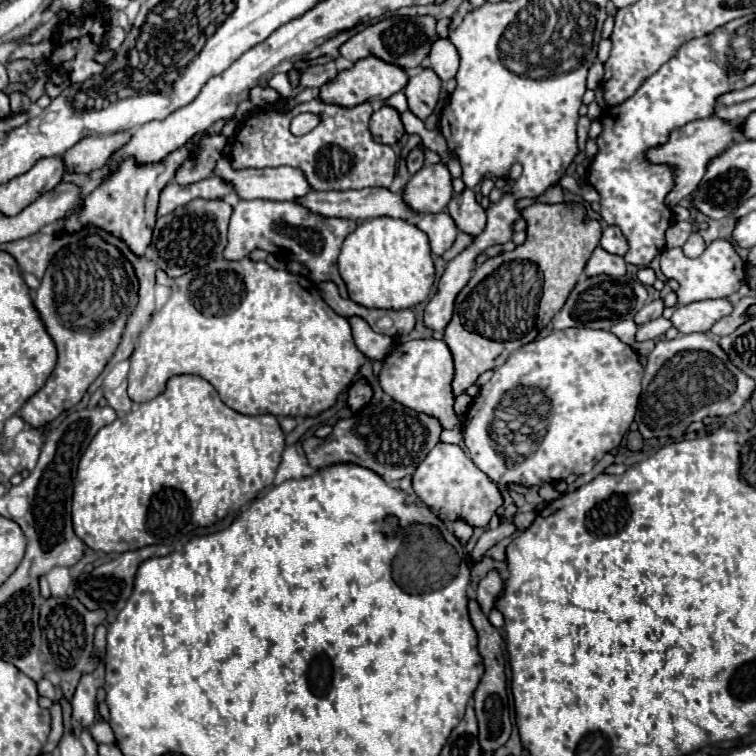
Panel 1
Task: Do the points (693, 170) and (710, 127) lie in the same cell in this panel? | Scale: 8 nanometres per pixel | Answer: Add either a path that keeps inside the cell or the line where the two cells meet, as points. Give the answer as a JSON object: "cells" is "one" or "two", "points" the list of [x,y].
{"cells":"one","points":[[692,148]]}

